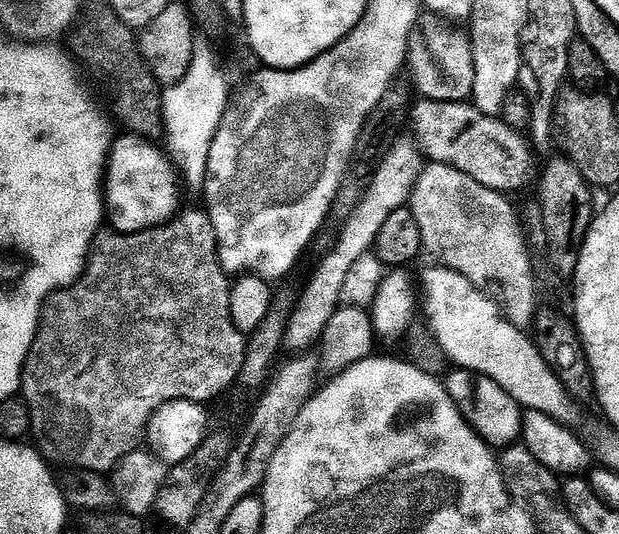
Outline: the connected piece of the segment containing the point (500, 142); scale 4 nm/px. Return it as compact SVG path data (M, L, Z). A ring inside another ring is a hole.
M421 99L410 112L410 124L413 143L427 161L450 166L503 194L518 189L523 182L526 156L520 150L526 144L525 137L506 126L503 119L482 114L473 103Z

